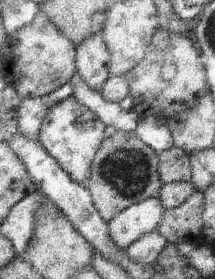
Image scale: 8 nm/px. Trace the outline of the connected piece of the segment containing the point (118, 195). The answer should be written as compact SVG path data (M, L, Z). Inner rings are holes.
M114 132L111 137L105 137L102 145L98 148L91 163L89 179L86 181L86 188L90 192L94 207L100 217L109 222L121 211L131 205L140 203L148 198L156 198L161 191L163 183L158 173L158 153L148 147L134 132Z

